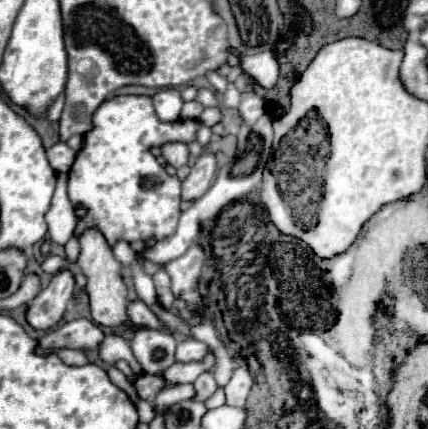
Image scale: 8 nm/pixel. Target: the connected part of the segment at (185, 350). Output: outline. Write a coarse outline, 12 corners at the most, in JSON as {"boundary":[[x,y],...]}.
{"boundary":[[187,339],[177,345],[177,361],[203,359],[209,345]]}

